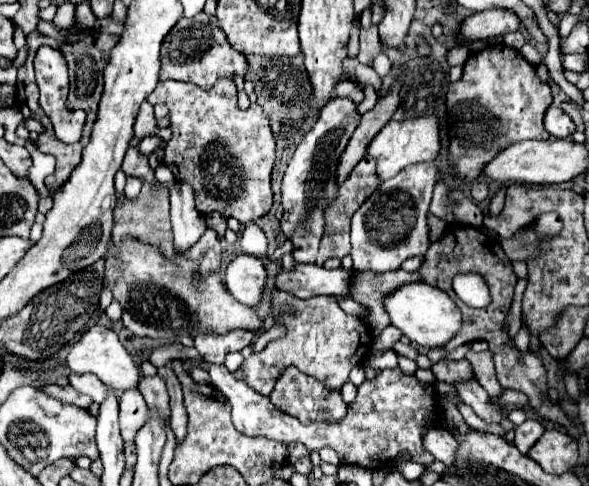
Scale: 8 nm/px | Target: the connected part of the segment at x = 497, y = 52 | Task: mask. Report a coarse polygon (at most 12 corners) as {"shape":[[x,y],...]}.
{"shape":[[520,51],[468,57],[446,95],[460,181],[548,139],[552,91]]}

